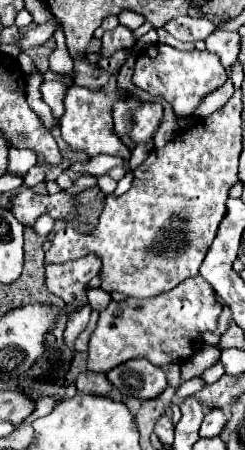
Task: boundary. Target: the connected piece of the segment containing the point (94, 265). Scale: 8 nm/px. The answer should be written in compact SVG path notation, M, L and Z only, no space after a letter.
M88 254L74 262L64 264L44 264L46 268L46 290L60 296L70 312L86 306L88 282L97 276L102 265L96 254Z

